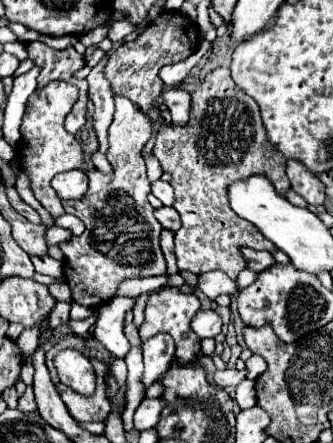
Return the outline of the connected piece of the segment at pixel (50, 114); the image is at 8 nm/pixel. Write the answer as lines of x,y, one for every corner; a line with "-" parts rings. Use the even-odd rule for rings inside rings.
51,82
47,88
33,92
33,96
27,102
27,112
25,112
23,124
21,124
23,140
21,140
21,146
17,148
19,160
31,180
31,190
33,190
35,198
53,218
63,216
65,210
49,182
59,172
81,168
81,158
83,158
81,144
77,142
77,138
73,134
69,134
63,128
65,116
71,112
73,104
77,102
77,96
79,96
79,88
75,84

